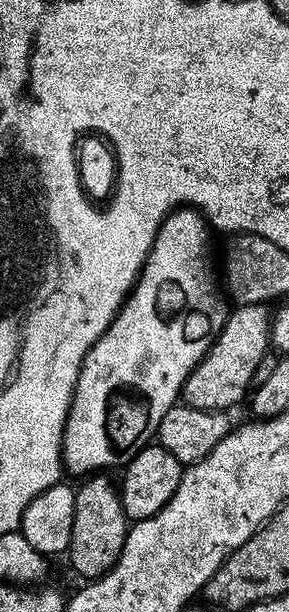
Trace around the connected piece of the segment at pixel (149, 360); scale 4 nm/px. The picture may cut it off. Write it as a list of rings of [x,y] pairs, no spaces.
[[[182,206],[170,212],[169,216],[159,226],[159,230],[155,234],[155,242],[141,268],[141,274],[133,284],[129,295],[126,296],[124,304],[117,311],[117,317],[107,326],[104,334],[94,342],[81,364],[79,378],[73,388],[73,401],[69,403],[69,413],[65,419],[65,433],[61,439],[61,462],[66,473],[74,472],[77,478],[81,478],[86,474],[97,474],[102,470],[109,470],[105,468],[113,468],[116,464],[118,466],[128,464],[142,448],[146,447],[156,437],[157,427],[163,418],[163,414],[167,414],[167,410],[171,410],[173,405],[178,403],[185,380],[191,374],[193,368],[207,354],[209,347],[212,346],[213,339],[217,337],[218,332],[225,324],[227,307],[225,308],[226,301],[223,299],[223,292],[219,287],[218,273],[217,276],[213,273],[213,256],[209,253],[209,232],[211,233],[209,221],[197,209],[188,206]]]

